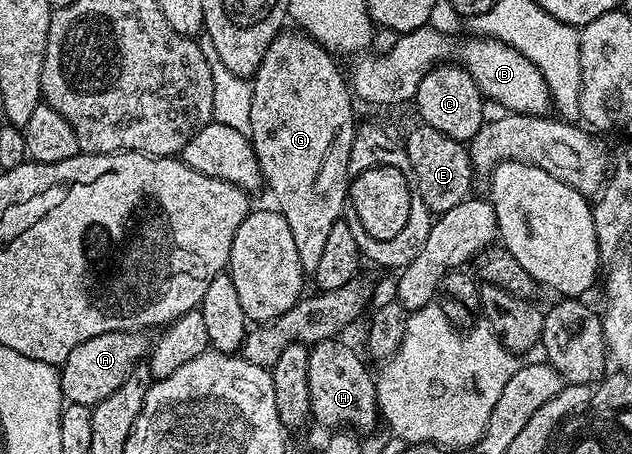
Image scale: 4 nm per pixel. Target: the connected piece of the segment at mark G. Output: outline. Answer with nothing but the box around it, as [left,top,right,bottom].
[249,29,357,276]

